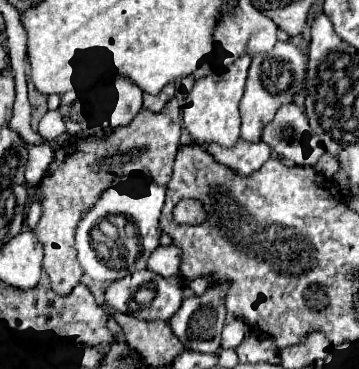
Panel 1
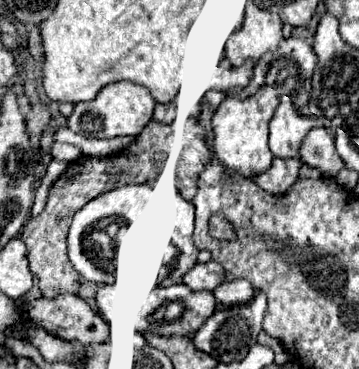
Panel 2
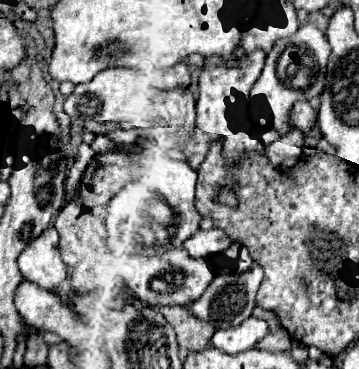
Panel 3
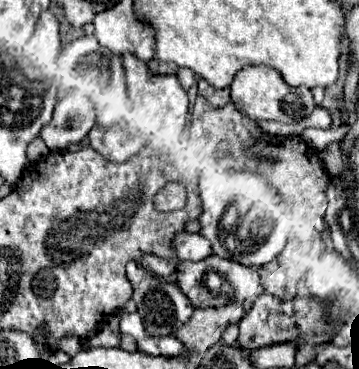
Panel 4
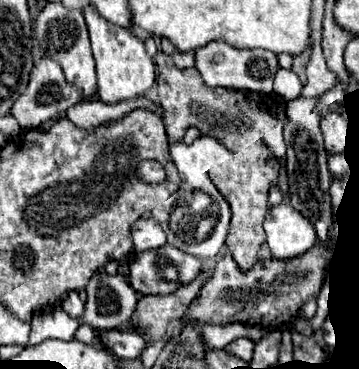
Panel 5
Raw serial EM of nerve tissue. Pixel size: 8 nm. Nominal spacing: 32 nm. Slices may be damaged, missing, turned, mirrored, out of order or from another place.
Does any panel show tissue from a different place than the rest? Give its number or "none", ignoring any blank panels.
none

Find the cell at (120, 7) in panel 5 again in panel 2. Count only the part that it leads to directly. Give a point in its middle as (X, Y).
(262, 32)

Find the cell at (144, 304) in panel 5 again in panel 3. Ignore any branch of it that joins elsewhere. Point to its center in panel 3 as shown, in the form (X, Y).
(193, 336)

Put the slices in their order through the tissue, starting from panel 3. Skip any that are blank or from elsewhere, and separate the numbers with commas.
3, 2, 4, 1, 5

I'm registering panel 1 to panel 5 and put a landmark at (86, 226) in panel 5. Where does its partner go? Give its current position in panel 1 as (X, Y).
(252, 265)

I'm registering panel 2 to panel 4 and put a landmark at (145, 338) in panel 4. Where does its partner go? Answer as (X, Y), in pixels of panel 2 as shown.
(247, 367)

